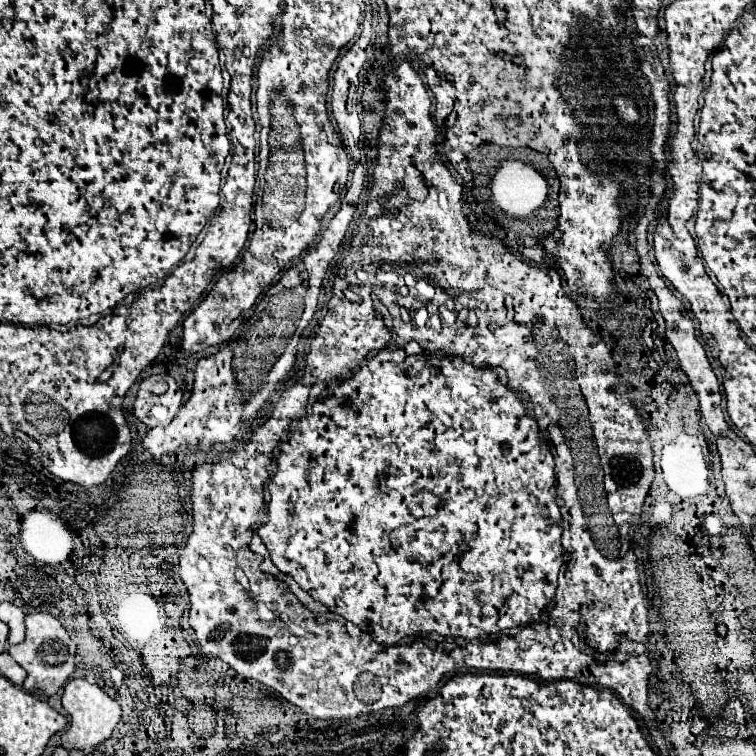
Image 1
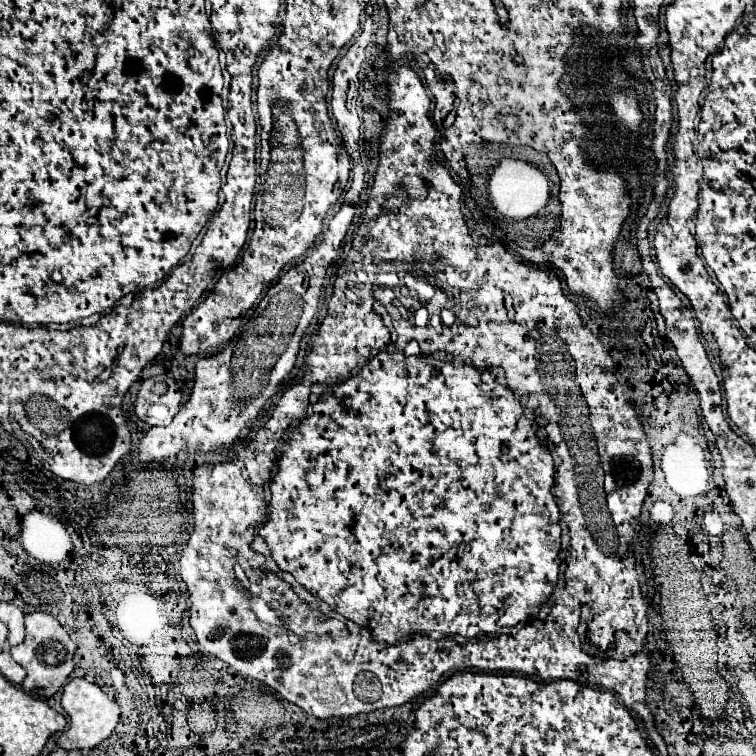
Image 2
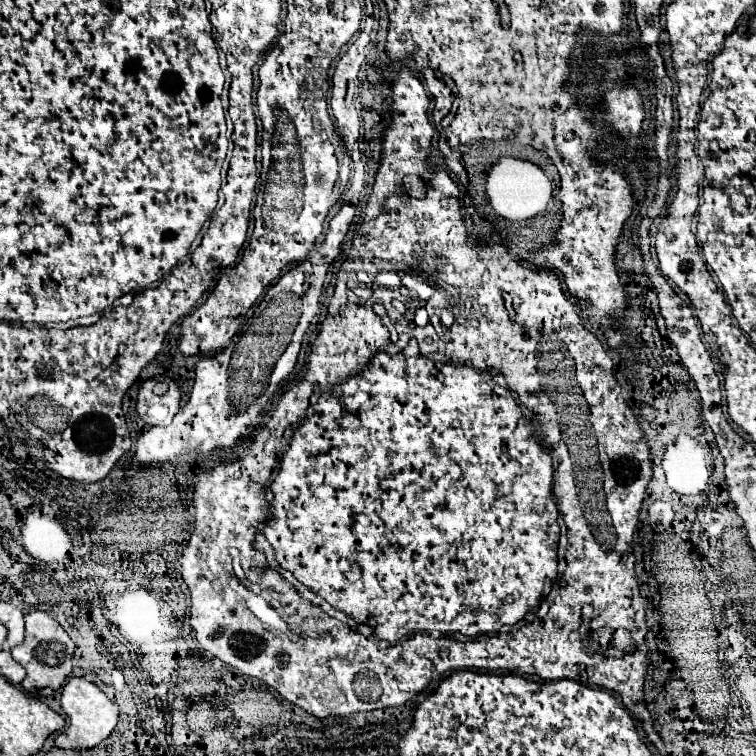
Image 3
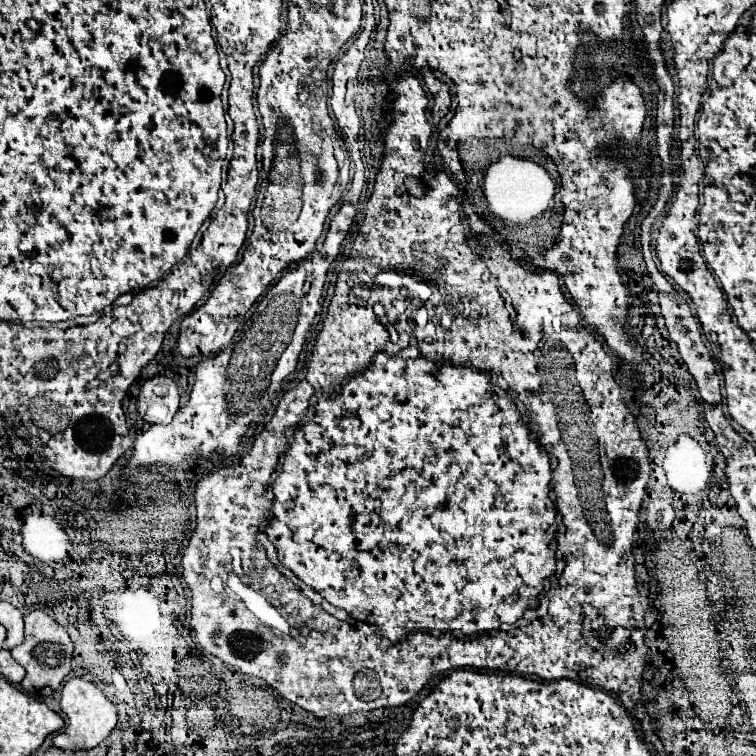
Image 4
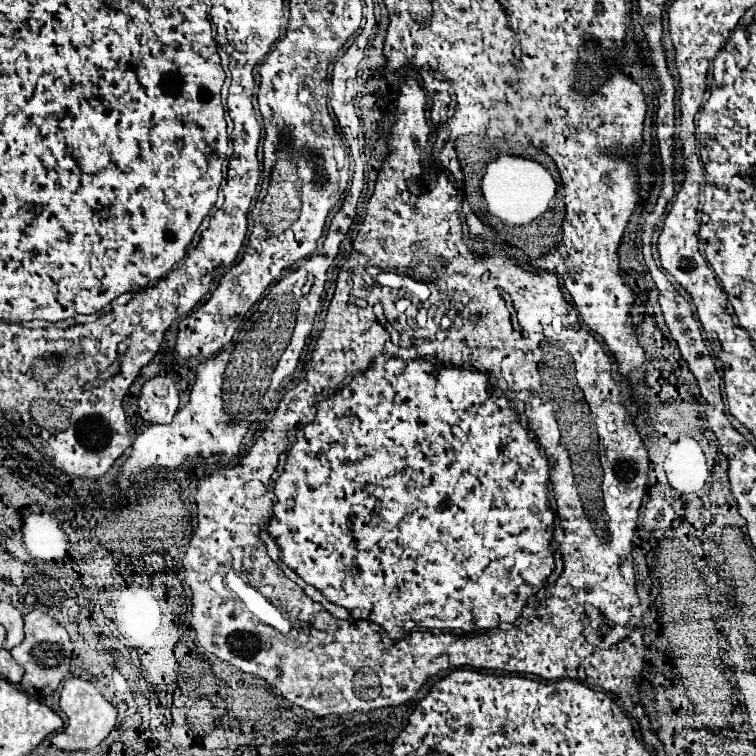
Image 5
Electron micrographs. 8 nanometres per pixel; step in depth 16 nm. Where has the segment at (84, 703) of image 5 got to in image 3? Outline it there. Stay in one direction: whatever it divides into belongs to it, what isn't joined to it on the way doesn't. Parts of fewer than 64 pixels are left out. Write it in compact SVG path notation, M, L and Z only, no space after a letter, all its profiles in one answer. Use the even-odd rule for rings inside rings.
M70 678L62 688L62 710L68 716L68 726L54 738L54 744L64 750L90 750L110 736L118 722L118 706L98 690L96 684L84 678Z

